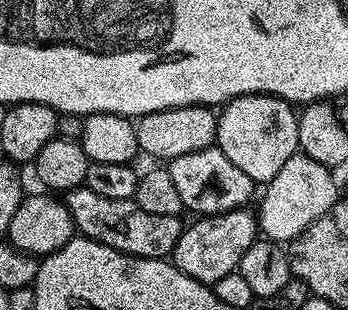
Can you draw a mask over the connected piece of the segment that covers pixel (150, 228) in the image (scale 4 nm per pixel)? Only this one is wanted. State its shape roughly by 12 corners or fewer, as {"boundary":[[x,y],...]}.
{"boundary":[[85,185],[67,191],[77,231],[118,252],[167,259],[181,216],[142,212]]}

